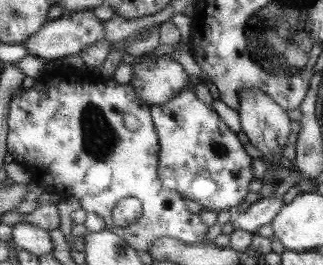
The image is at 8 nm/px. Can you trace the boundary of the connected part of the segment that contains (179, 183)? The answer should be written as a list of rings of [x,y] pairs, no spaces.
[[[190,89],[179,91],[175,98],[165,103],[149,107],[154,129],[158,134],[158,176],[163,188],[179,192],[183,199],[195,200],[203,208],[217,213],[229,206],[241,204],[241,200],[247,196],[247,184],[253,180],[249,166],[251,158],[245,154],[237,136],[217,118],[217,114],[207,104],[199,102]]]

